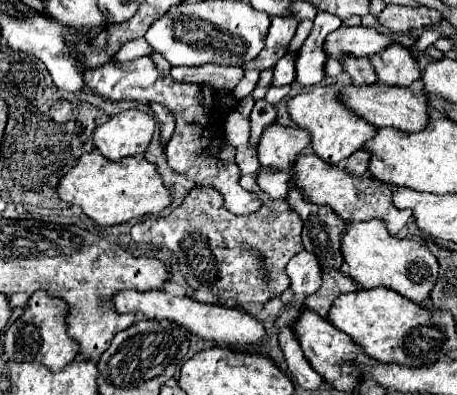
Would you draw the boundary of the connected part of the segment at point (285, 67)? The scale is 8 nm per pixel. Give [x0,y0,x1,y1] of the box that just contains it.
[273,53,295,85]

